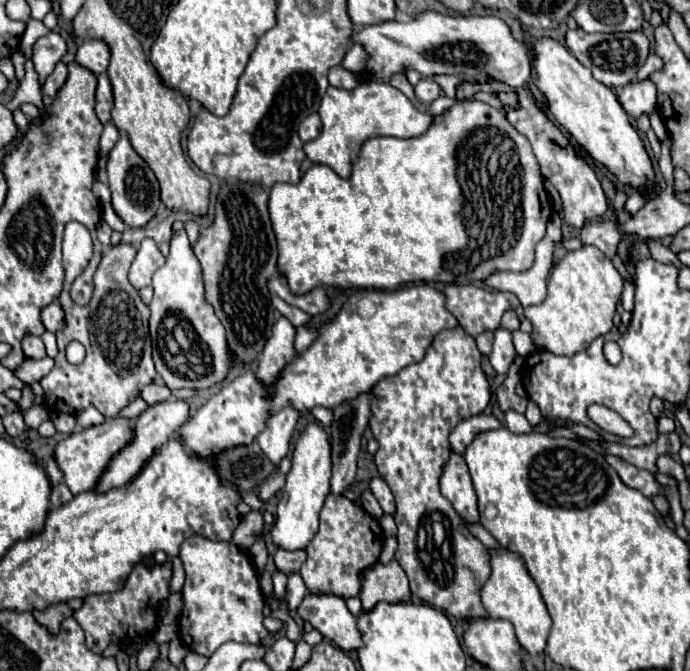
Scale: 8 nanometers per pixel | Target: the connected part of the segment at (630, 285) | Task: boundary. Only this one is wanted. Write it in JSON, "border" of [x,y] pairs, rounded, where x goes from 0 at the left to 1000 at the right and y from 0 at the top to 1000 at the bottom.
{"border":[[[907,419],[904,422],[904,434],[901,434],[901,455],[904,455],[904,461],[907,463],[913,463],[916,461],[916,455],[919,455],[919,419]]]}

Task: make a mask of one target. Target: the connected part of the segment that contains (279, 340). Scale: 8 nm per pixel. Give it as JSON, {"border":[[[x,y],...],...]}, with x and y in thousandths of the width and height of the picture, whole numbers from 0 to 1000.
{"border":[[[406,472],[397,481],[394,499],[386,508],[380,535],[374,541],[374,553],[371,553],[374,562],[383,562],[383,568],[394,568],[394,562],[400,562],[400,556],[406,556],[406,550],[412,550],[417,538],[423,538],[423,532],[429,529],[426,496],[429,490],[414,472]]]}

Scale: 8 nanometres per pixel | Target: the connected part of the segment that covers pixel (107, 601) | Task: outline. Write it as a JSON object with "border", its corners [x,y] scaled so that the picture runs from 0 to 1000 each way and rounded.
{"border":[[[241,836],[238,842],[209,842],[200,839],[188,854],[180,878],[165,884],[130,887],[122,893],[119,908],[107,914],[107,923],[125,943],[125,961],[136,973],[148,973],[162,952],[174,952],[177,961],[186,955],[203,955],[209,943],[223,943],[229,931],[229,899],[243,893],[243,869],[249,860],[249,842]]]}

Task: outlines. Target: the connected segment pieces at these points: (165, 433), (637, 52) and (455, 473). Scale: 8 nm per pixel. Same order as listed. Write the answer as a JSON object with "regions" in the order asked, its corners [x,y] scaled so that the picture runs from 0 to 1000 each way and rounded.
{"regions":[[[[235,598],[235,601],[214,607],[203,621],[197,621],[191,660],[186,660],[157,690],[139,729],[162,729],[162,723],[183,723],[186,717],[191,717],[191,711],[197,711],[197,705],[203,705],[203,699],[209,696],[209,687],[214,687],[214,681],[220,681],[220,675],[226,669],[232,669],[232,663],[238,663],[238,657],[243,657],[246,645],[255,645],[255,639],[261,639],[261,633],[267,633],[272,627],[272,621],[275,621],[272,613],[275,613],[275,607],[270,598]]],[[[832,43],[820,49],[820,67],[835,82],[835,88],[843,97],[855,100],[861,115],[881,130],[904,130],[913,121],[919,121],[925,103],[933,97],[942,79],[942,61],[930,46],[913,46],[907,55],[907,70],[904,70],[904,64],[893,58],[890,52],[878,52],[878,49],[855,52],[855,49],[846,49],[843,43]]],[[[655,675],[638,708],[638,732],[658,753],[667,770],[681,779],[693,776],[690,756],[690,732],[684,726],[684,714],[670,678]]]]}

